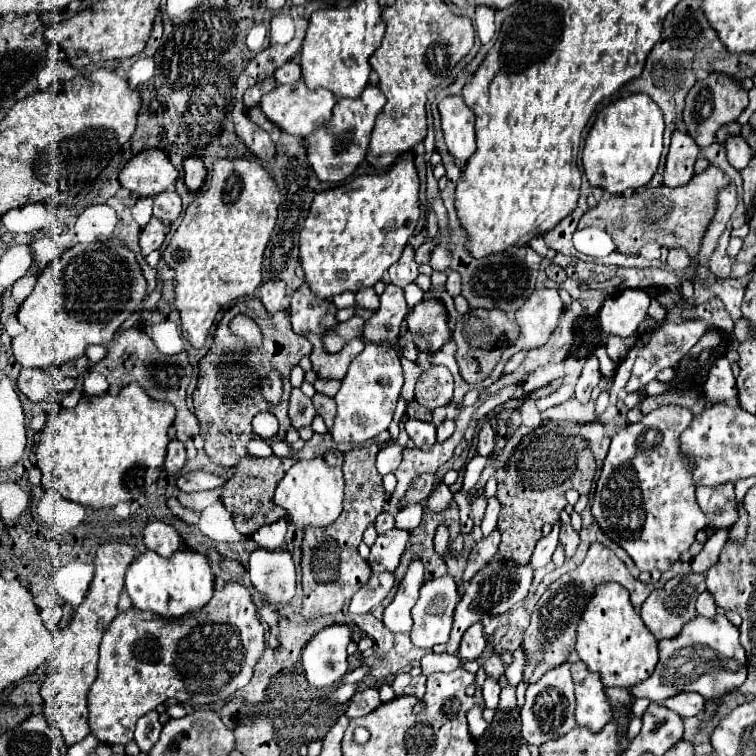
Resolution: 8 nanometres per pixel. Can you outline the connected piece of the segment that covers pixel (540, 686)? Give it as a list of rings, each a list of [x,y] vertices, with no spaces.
[[[565,661],[559,667],[553,667],[539,679],[539,683],[531,683],[525,693],[525,703],[521,709],[523,721],[523,739],[531,745],[543,745],[547,739],[557,739],[569,733],[575,723],[575,693],[573,693],[573,677],[571,663]]]

